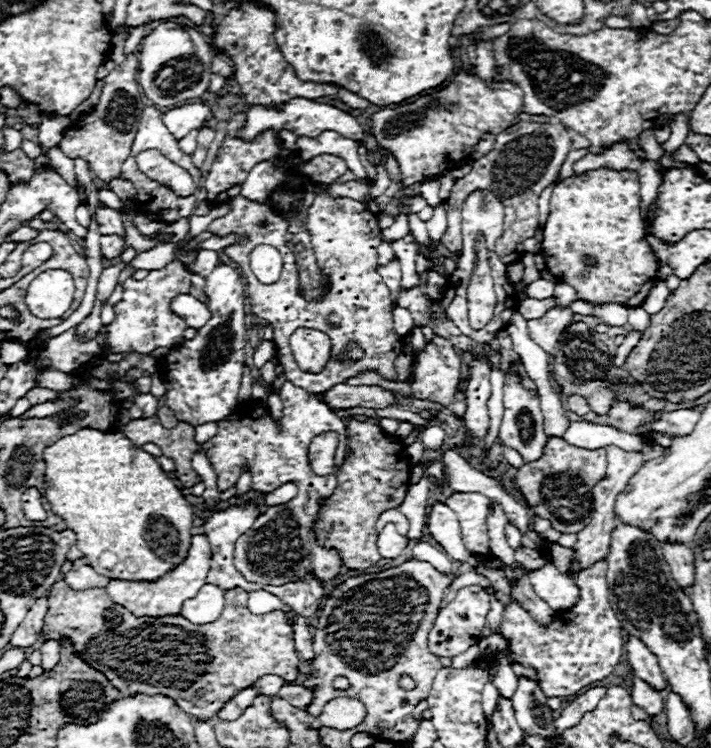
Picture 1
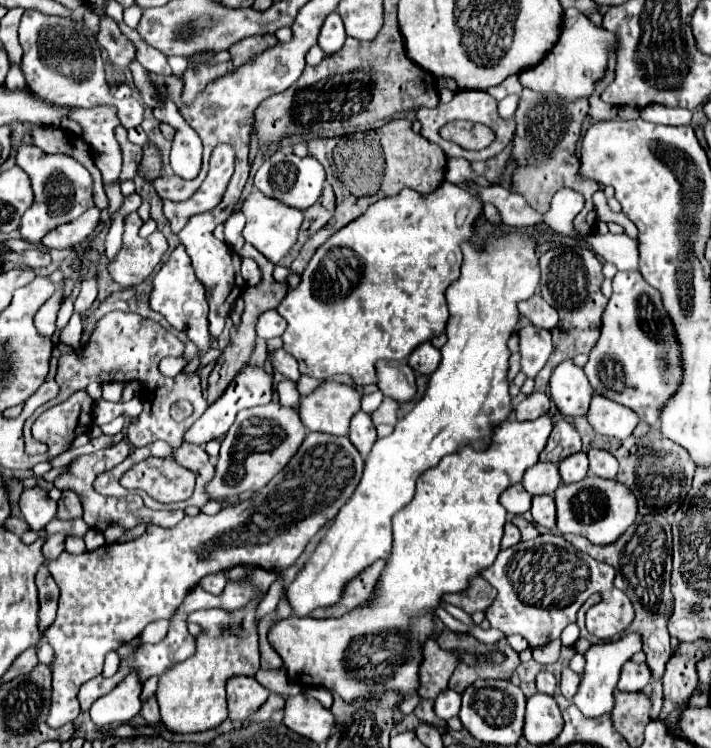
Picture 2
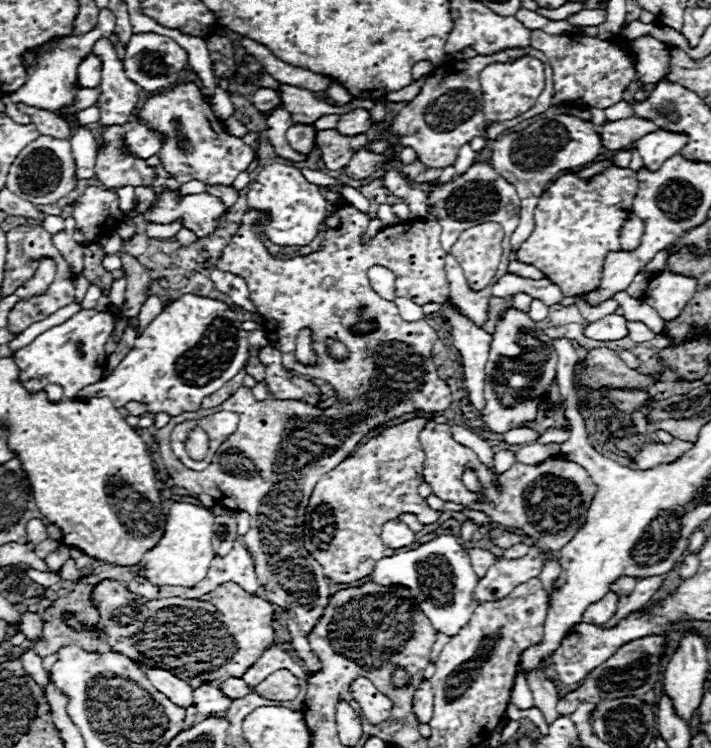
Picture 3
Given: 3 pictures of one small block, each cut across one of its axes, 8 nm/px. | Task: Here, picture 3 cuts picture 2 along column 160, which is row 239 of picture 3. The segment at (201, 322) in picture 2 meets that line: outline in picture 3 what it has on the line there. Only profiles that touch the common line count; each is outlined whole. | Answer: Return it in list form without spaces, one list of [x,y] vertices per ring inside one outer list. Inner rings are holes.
[[[266,164],[248,184],[248,206],[270,214],[270,222],[262,226],[264,236],[278,246],[308,246],[320,232],[320,224],[328,216],[328,202],[320,188],[308,184],[298,168],[288,164]]]

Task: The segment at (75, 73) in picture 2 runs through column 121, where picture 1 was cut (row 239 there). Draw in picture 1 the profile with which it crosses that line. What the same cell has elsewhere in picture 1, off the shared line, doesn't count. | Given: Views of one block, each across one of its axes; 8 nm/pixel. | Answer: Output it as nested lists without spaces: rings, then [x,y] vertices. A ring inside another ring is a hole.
[[[102,236],[100,240],[102,240],[102,256],[108,256],[112,260],[122,252],[122,246],[124,246],[122,238],[118,238],[118,236]]]

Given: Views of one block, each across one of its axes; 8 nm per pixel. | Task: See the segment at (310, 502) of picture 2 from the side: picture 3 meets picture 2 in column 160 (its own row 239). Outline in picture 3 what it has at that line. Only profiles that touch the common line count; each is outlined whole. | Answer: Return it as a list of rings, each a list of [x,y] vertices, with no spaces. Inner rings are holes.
[[[608,168],[588,182],[576,174],[564,174],[540,196],[534,212],[534,232],[520,246],[518,260],[536,266],[548,280],[560,286],[564,296],[578,296],[598,288],[606,252],[620,250],[620,228],[628,220],[638,190],[636,172]]]

